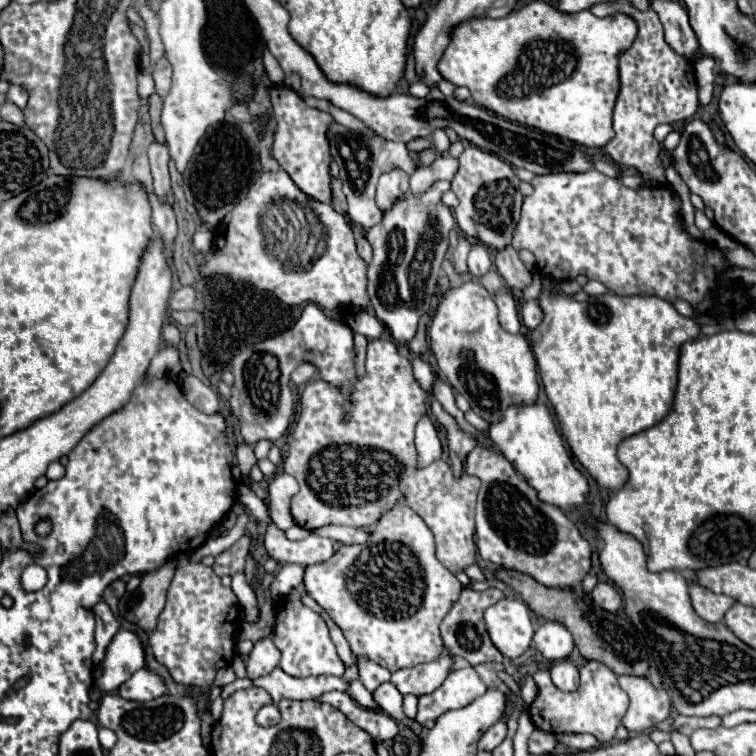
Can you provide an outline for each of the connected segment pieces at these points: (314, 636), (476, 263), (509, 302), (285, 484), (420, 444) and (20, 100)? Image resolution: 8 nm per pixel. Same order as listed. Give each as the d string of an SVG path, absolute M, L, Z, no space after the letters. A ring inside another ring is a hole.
M291 590L289 596L277 606L277 622L275 622L273 642L281 650L279 668L283 672L287 672L289 676L297 676L297 678L311 676L311 674L313 676L319 676L319 674L341 676L345 672L345 664L339 660L339 656L333 648L325 620L301 602L301 594L297 590Z
M477 242L471 246L471 252L469 252L469 258L467 258L467 264L469 264L469 272L473 276L483 276L491 266L491 248L483 242Z
M497 292L495 296L495 304L499 308L499 322L501 326L511 332L511 334L517 334L519 328L521 328L521 322L519 322L519 316L517 316L517 306L515 306L515 300L511 296L511 292Z
M279 474L269 484L271 518L281 530L287 530L287 528L293 526L293 518L291 518L291 512L289 512L289 502L291 502L291 496L295 496L297 492L299 492L299 484L289 474Z
M425 414L419 424L417 424L417 430L415 430L415 446L417 446L417 452L419 452L419 464L425 466L425 464L431 464L433 460L437 460L443 452L443 446L441 446L441 440L439 440L439 434L437 430L433 430L433 420L429 418L429 414Z
M11 84L9 90L7 90L7 100L13 102L13 104L17 104L19 108L25 108L25 104L27 104L27 100L29 100L29 92L27 92L23 86Z

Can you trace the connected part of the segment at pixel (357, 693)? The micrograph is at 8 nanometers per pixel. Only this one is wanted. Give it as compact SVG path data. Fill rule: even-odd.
M360 681L352 682L347 690L347 694L349 694L359 706L363 706L363 708L369 708L369 710L381 710L381 708L377 706L377 702L373 699L372 693L367 691Z

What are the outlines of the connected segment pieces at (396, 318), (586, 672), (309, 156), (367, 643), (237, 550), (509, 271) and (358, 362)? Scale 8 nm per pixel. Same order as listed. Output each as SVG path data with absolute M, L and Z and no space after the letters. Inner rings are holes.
M435 182L421 196L413 196L411 192L401 194L383 214L383 222L375 224L365 234L373 246L367 292L377 318L397 342L407 344L415 336L417 322L421 314L429 312L431 296L435 294L441 262L449 248L449 232L457 224L451 208L443 202L447 190L451 190L449 182Z
M589 660L583 666L583 678L575 692L563 692L559 690L549 674L549 668L541 668L533 674L539 694L529 706L531 722L551 734L593 734L601 740L601 744L607 744L615 738L615 730L621 724L621 718L629 706L627 694L617 684L617 674L613 674L605 664L597 660Z
M273 86L271 88L271 104L277 120L275 130L275 142L273 142L273 158L281 164L281 168L293 178L293 182L315 200L331 200L331 188L329 188L329 144L327 144L327 128L333 122L333 118L327 112L321 112L317 108L309 108L303 98L287 88L287 86Z
M397 504L379 518L367 542L341 546L325 564L307 566L305 590L343 630L355 658L367 658L381 664L389 672L397 672L401 668L411 668L413 664L437 658L437 652L441 652L439 624L459 600L463 586L455 574L451 574L437 560L433 532L423 518L405 504Z
M243 536L229 550L215 556L215 564L213 564L215 574L217 576L233 576L237 572L243 572L247 554L249 554L249 538Z
M505 246L495 252L495 266L505 278L507 286L513 290L523 290L531 282L531 272L521 264L519 254L513 250L513 246Z
M353 332L353 344L355 344L355 372L357 376L365 374L365 348L367 348L367 338Z

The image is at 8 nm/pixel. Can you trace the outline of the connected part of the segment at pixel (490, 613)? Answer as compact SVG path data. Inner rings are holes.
M501 598L485 610L487 632L497 650L507 658L521 656L533 638L527 604L519 598Z

